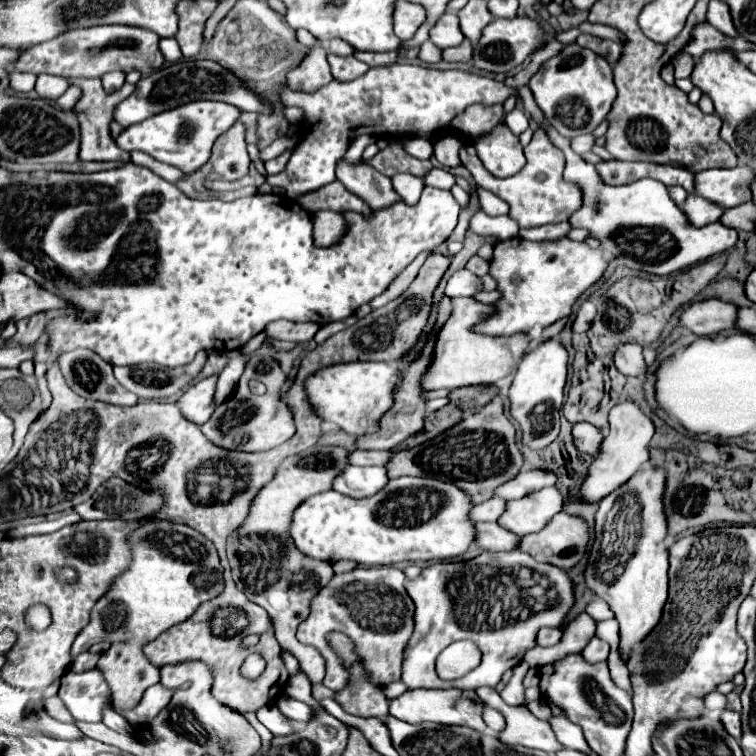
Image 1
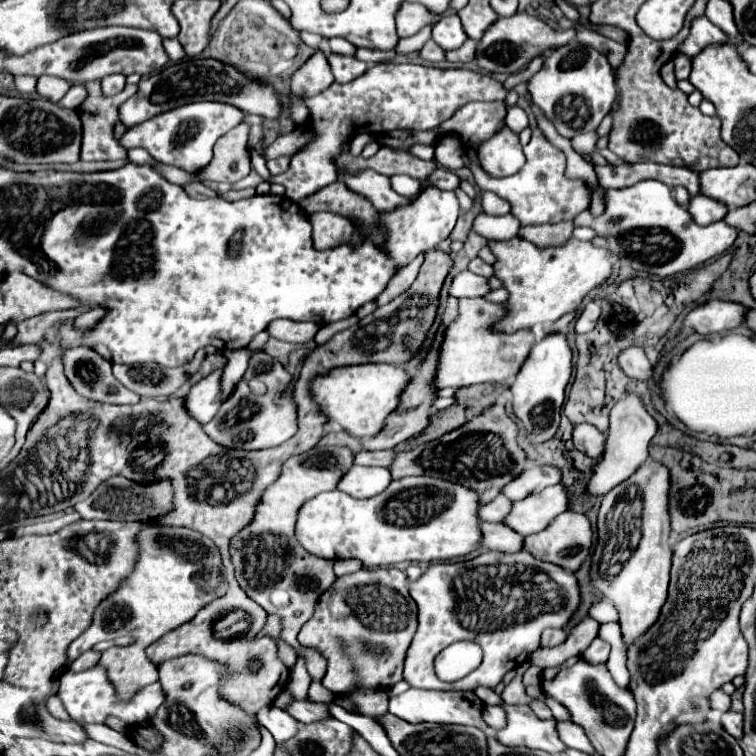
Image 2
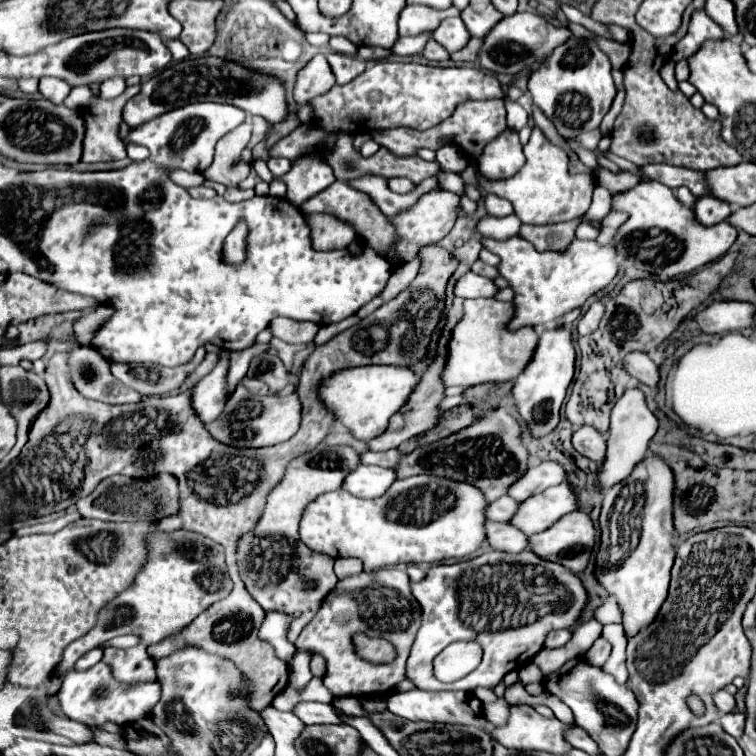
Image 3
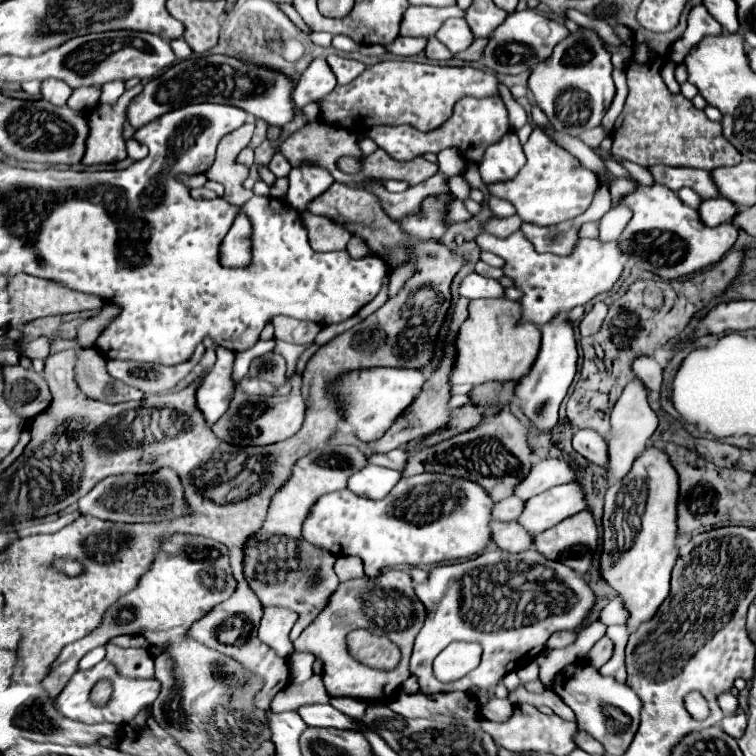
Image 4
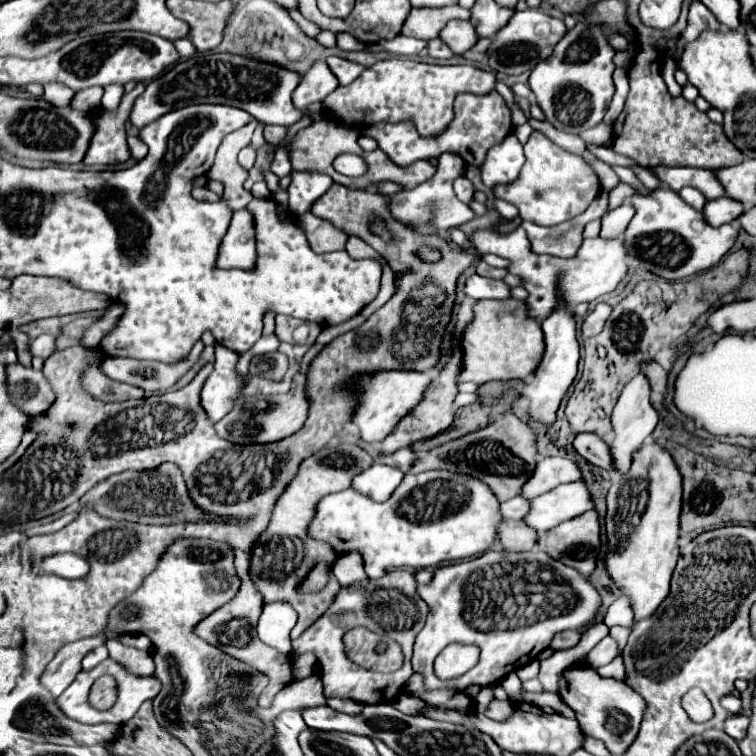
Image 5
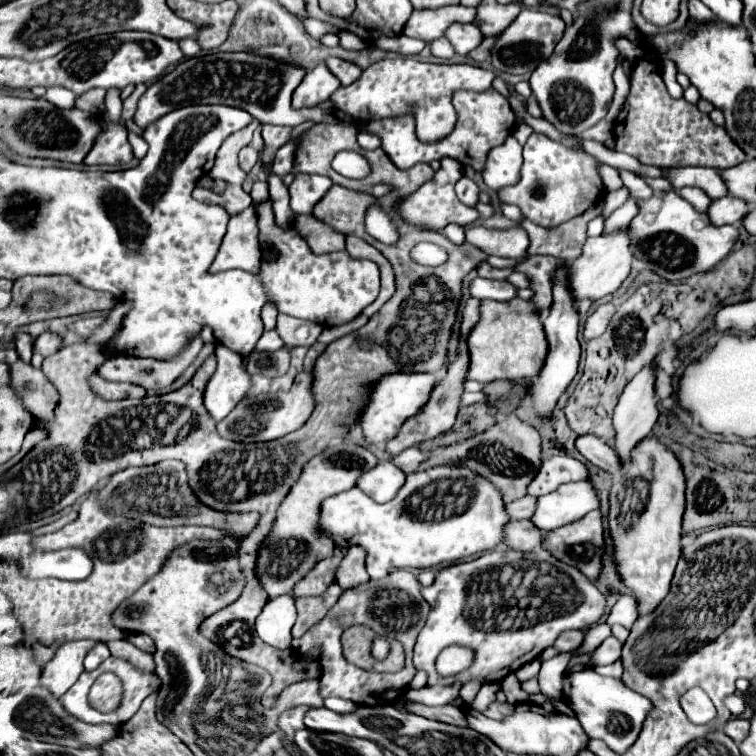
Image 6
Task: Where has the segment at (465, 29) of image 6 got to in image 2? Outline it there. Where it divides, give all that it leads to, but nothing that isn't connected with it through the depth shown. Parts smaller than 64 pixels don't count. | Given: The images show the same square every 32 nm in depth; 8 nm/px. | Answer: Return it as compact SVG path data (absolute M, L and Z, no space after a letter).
M450 14L450 16L442 16L436 26L432 28L432 40L444 48L444 50L454 50L454 48L460 48L462 42L466 40L466 34L462 30L462 24L460 24L460 18L456 14Z

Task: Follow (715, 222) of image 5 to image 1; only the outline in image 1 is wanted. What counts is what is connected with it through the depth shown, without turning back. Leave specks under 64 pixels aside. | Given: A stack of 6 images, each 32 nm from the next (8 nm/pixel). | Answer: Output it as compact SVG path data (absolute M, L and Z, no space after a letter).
M688 194L682 210L684 210L688 222L694 224L694 226L712 224L722 216L722 208L718 208L716 204L708 202L708 200L700 198L700 196L694 196L694 194Z

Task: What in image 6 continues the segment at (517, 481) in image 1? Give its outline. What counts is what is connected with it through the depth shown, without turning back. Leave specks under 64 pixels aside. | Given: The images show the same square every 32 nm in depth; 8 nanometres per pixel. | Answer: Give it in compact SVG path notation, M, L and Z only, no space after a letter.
M552 456L542 458L542 464L534 476L534 480L528 484L526 494L528 496L542 496L548 492L554 492L560 484L586 480L588 472L582 462L568 458L568 456Z

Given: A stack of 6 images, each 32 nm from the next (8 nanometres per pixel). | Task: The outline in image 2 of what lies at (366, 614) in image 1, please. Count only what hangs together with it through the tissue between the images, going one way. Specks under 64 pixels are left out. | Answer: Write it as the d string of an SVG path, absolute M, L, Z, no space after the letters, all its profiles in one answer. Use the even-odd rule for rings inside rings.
M362 568L338 576L334 584L318 596L312 618L298 632L298 642L316 648L328 660L328 672L322 684L334 694L342 694L356 682L382 690L400 682L404 656L414 632L416 604L408 594L406 574L398 568ZM376 648L380 648L382 654L378 654Z

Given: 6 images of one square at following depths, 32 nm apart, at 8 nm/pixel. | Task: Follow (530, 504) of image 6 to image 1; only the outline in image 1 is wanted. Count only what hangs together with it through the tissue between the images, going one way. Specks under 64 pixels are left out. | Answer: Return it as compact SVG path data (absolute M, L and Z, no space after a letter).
M486 500L482 504L476 504L472 510L470 510L470 520L472 522L494 522L500 512L504 512L504 504L506 500Z

